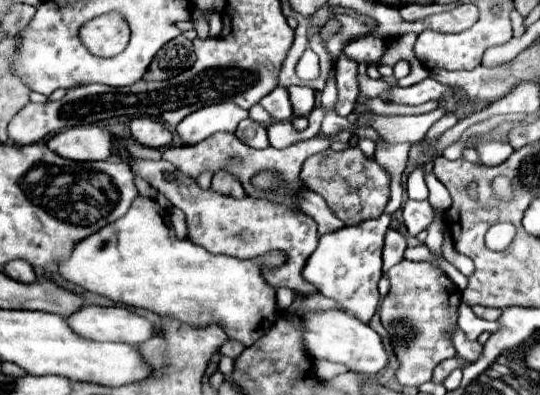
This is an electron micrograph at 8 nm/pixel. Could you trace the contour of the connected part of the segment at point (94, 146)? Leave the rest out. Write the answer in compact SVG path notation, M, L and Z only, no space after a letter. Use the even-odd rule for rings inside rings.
M70 127L48 139L48 147L72 161L104 161L112 155L116 135L102 127Z

